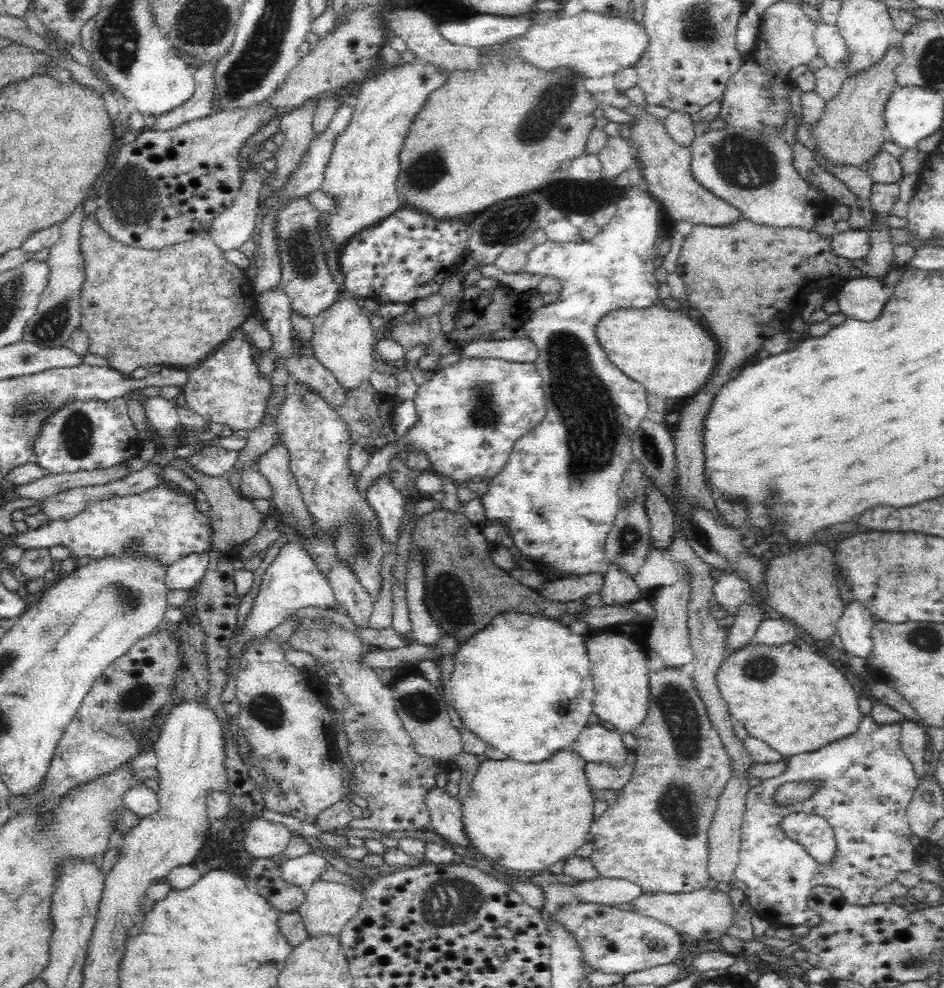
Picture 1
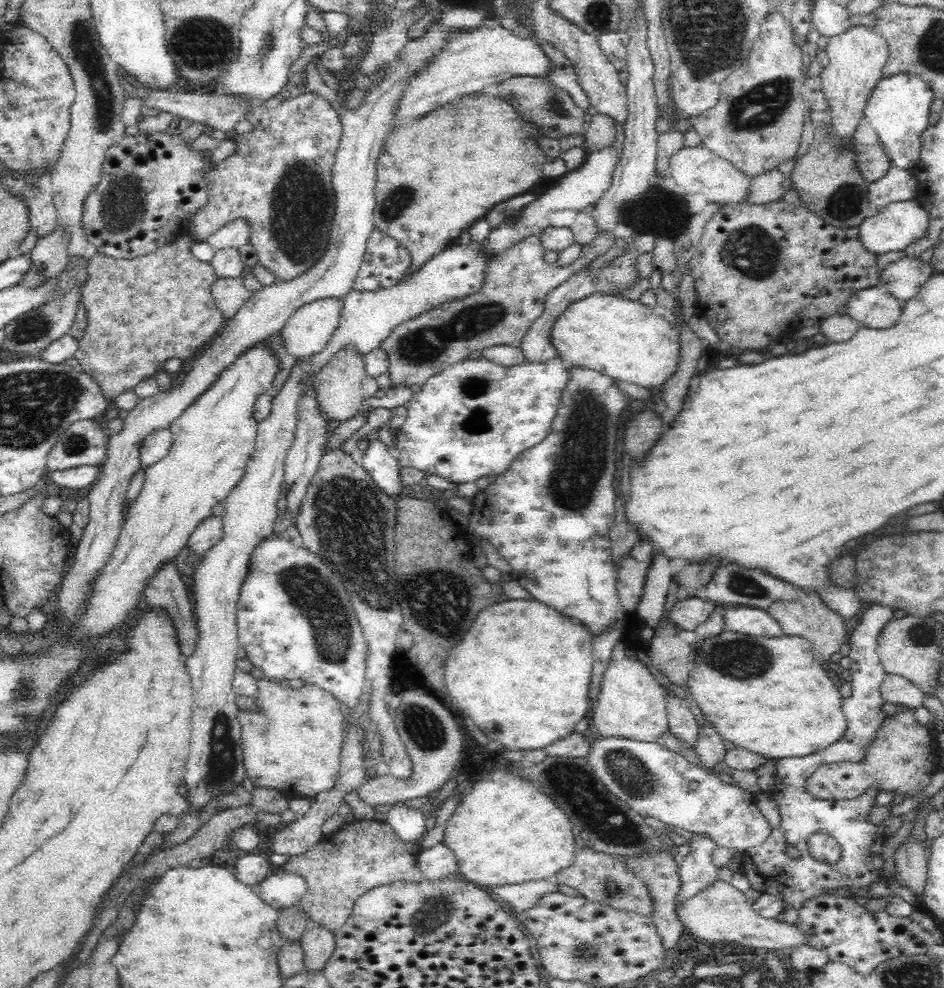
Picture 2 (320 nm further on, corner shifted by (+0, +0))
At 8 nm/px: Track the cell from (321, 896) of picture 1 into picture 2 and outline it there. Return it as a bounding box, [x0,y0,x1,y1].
[300,920,336,971]

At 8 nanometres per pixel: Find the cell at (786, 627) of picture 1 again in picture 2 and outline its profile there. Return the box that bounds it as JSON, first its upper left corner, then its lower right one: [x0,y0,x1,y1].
[724,605,783,638]

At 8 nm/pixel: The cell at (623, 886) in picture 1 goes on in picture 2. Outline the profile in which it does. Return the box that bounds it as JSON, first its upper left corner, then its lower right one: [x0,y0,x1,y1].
[492,879,560,914]

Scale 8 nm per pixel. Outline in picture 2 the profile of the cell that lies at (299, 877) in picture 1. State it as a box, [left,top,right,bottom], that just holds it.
[259,867,307,910]

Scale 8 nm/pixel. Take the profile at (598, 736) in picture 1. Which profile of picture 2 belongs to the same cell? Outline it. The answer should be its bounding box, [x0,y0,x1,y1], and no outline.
[587,736,771,849]

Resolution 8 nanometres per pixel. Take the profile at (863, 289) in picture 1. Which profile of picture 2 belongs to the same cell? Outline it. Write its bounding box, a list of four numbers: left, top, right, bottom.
[847,286,902,330]

